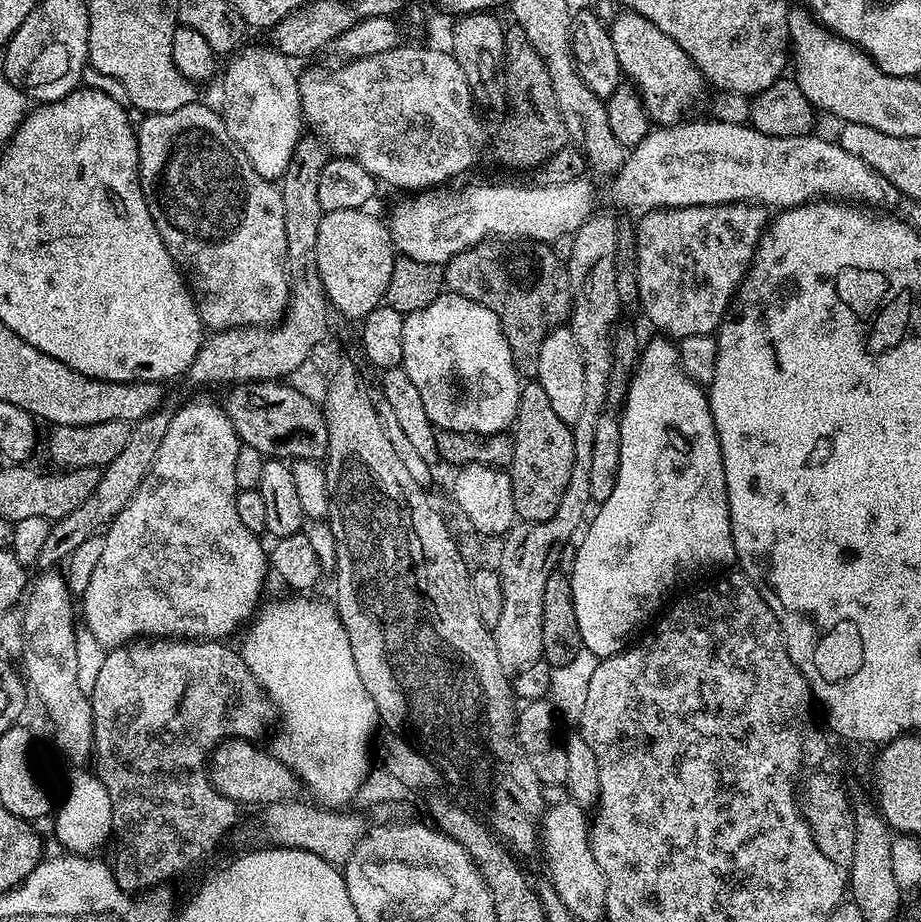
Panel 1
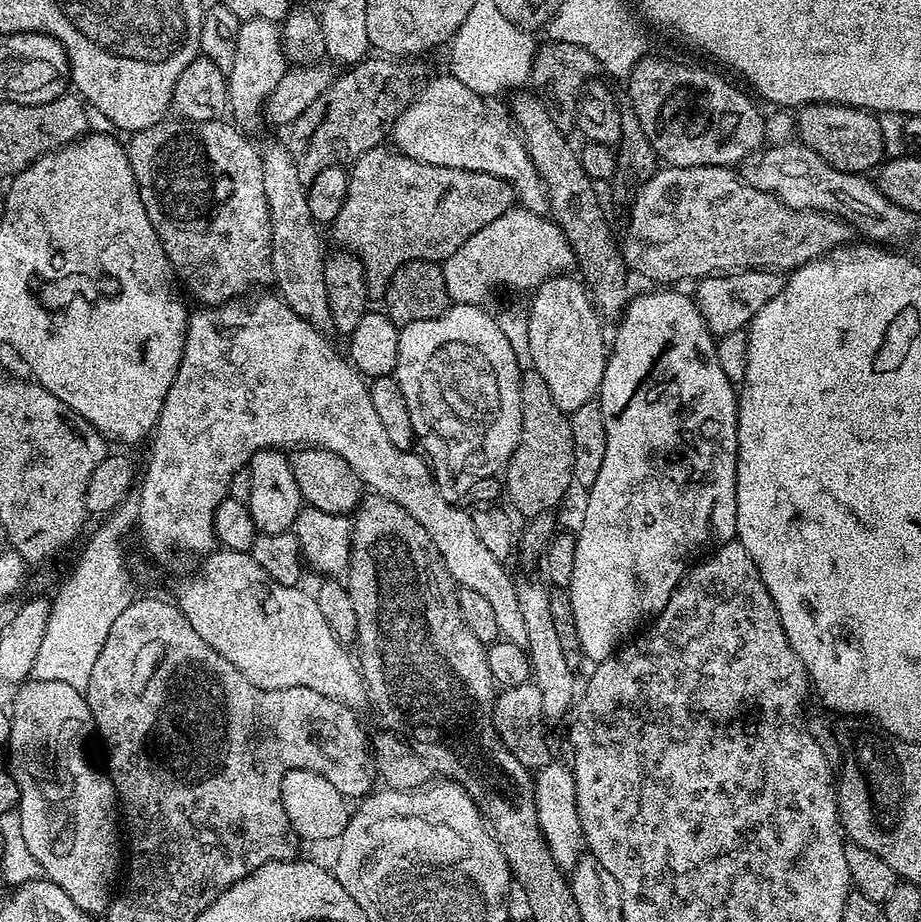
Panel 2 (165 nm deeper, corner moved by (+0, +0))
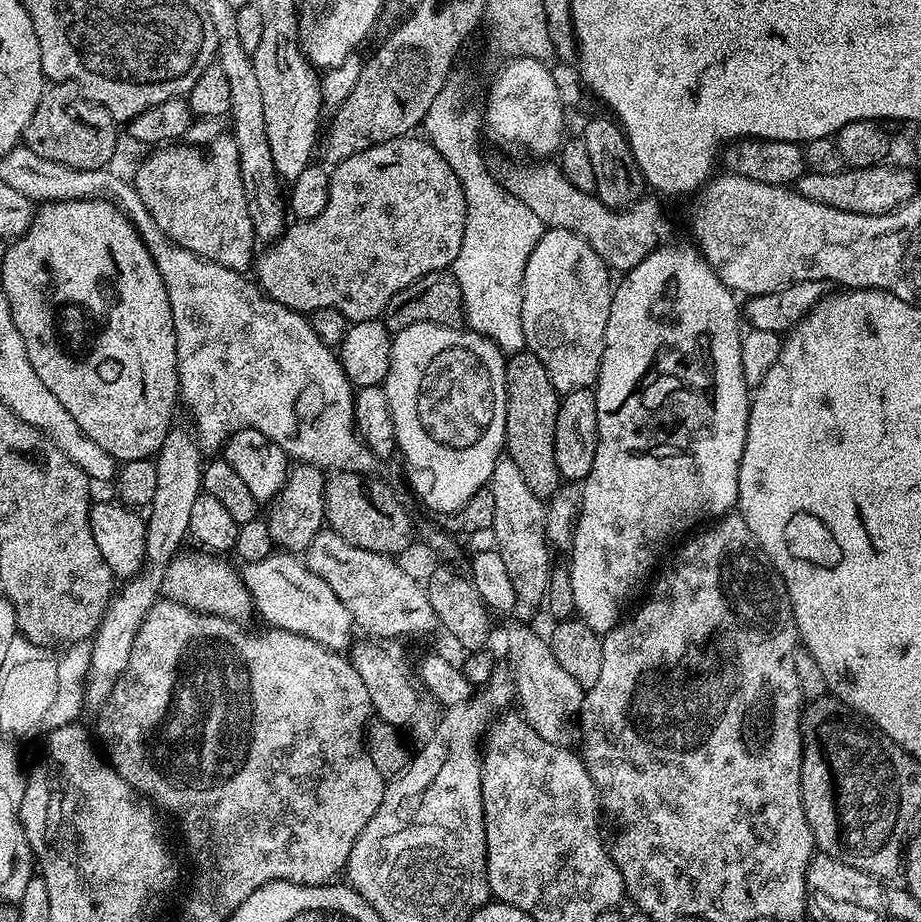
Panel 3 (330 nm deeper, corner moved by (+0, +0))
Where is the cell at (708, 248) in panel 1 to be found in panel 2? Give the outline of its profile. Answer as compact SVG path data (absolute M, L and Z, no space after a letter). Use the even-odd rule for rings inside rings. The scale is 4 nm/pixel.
M737 270L727 274L717 274L715 276L705 276L695 285L694 299L698 310L704 319L704 325L712 331L712 335L719 338L726 334L734 334L734 330L745 330L754 314L774 298L784 288L785 277L772 270Z

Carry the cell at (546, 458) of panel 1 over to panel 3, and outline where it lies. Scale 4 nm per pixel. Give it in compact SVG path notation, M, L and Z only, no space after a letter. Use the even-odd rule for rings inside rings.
M530 351L513 352L506 360L506 434L504 446L507 459L518 466L526 486L541 498L551 498L561 491L558 461L554 459L554 426L558 422L561 393L557 392L546 366Z

